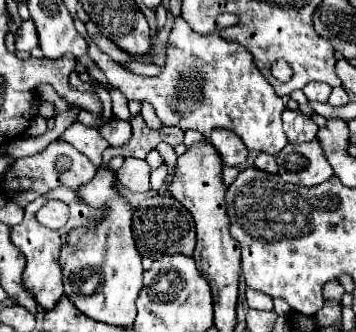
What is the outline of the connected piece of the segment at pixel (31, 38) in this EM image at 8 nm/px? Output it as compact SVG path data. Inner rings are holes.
M23 21L19 25L19 31L17 31L17 49L19 51L31 51L37 47L37 31L35 31L35 25L33 21Z

